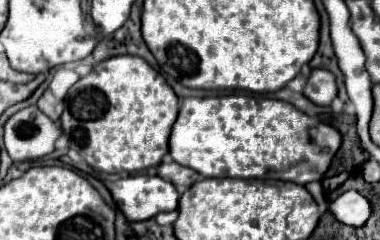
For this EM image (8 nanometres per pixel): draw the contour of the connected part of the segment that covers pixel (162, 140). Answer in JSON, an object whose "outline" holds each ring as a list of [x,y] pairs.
{"outline":[[[113,56],[77,80],[63,110],[63,134],[83,160],[107,174],[135,174],[159,166],[169,152],[171,126],[177,120],[179,100],[165,78],[139,56]]]}

